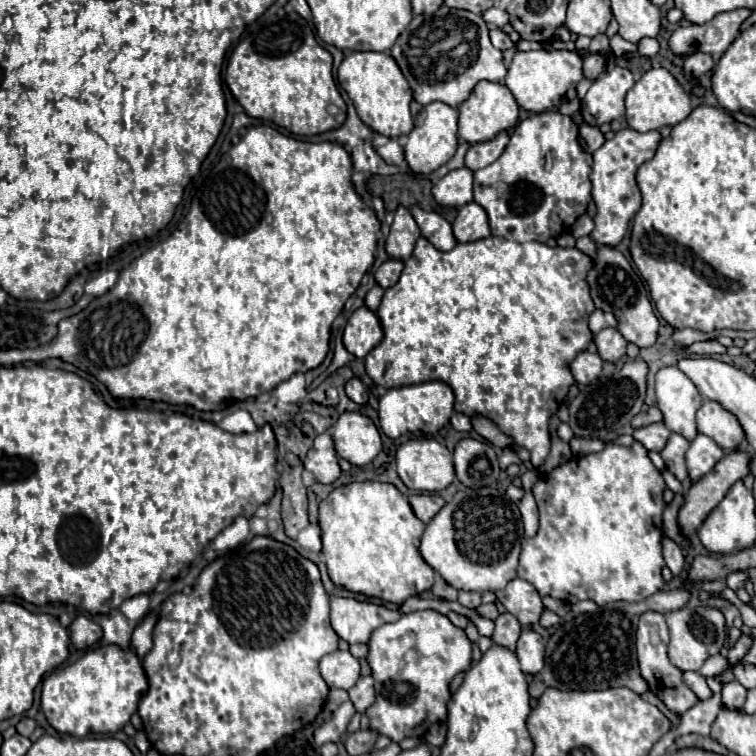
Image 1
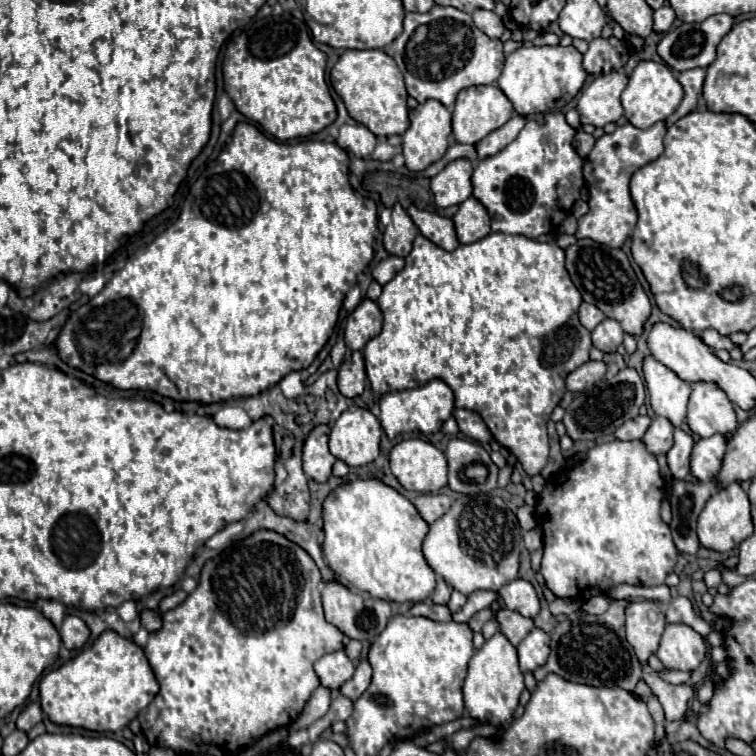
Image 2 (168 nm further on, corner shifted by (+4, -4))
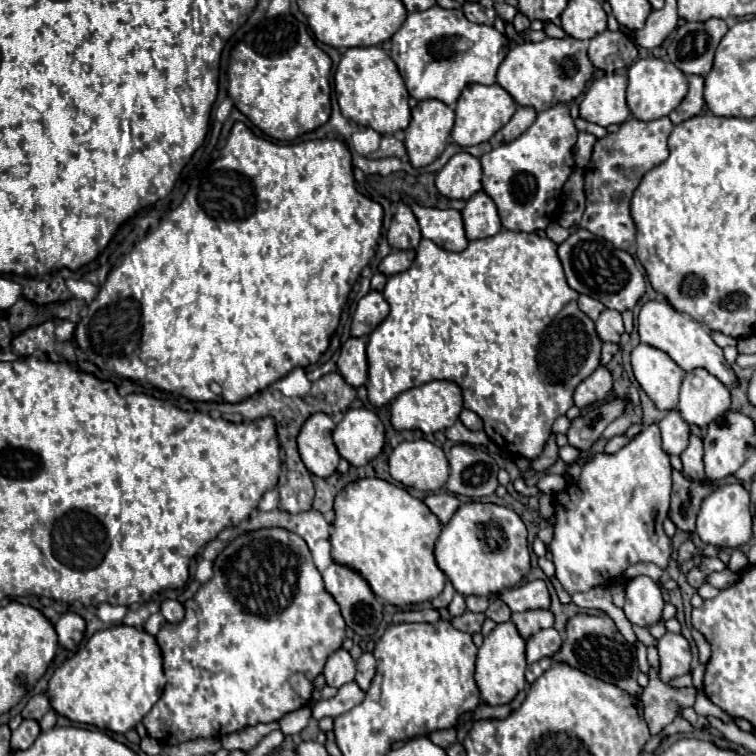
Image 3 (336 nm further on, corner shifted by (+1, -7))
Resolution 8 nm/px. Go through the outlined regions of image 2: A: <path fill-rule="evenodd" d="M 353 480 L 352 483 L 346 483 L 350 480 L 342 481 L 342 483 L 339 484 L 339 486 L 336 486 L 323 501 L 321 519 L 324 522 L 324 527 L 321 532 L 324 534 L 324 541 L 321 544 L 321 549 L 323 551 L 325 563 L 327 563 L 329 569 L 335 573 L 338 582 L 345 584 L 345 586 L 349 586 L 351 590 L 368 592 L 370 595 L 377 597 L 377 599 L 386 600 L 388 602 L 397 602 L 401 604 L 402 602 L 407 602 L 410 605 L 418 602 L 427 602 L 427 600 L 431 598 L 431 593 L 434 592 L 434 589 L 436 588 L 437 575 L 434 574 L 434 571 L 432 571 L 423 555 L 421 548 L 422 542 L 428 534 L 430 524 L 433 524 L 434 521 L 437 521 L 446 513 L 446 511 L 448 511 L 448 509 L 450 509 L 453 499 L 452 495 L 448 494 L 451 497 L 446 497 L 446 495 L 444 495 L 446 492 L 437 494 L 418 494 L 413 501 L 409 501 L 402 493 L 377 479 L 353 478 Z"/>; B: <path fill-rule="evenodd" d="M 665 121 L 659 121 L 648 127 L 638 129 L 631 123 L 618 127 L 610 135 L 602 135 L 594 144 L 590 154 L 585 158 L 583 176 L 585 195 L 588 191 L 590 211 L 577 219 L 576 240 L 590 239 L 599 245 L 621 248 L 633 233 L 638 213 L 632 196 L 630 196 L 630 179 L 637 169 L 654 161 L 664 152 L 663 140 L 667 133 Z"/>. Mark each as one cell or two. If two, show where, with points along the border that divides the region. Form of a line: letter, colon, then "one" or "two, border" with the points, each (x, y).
A: two, border (410, 502), (418, 513), (429, 525)
B: one

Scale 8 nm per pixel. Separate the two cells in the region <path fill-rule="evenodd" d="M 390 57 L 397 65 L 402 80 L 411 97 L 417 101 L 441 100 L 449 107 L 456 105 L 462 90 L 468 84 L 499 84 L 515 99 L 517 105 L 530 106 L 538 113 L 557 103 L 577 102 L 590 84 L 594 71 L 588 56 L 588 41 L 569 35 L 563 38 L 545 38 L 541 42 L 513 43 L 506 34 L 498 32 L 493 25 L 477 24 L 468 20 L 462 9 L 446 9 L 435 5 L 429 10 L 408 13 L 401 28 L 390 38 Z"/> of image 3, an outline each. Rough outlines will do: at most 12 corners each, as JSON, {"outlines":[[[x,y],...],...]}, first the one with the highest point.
{"outlines":[[[462,9],[408,13],[390,57],[417,101],[496,83],[513,42]],[[588,41],[513,43],[496,83],[538,113],[577,102]]]}

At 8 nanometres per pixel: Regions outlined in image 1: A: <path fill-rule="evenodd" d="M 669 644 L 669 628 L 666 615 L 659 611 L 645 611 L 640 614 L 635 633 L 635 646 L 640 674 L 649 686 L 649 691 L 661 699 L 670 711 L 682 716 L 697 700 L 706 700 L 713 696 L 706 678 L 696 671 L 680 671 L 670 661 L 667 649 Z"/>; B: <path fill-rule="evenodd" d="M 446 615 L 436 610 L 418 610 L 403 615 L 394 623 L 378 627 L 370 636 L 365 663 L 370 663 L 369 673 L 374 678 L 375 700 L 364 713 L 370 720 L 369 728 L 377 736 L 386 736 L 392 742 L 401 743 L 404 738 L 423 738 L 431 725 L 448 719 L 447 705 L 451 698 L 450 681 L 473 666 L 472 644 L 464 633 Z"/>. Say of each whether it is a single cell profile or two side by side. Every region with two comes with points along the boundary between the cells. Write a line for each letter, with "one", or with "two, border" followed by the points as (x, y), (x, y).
A: two, border (683, 671), (681, 674), (682, 682), (697, 699)
B: one

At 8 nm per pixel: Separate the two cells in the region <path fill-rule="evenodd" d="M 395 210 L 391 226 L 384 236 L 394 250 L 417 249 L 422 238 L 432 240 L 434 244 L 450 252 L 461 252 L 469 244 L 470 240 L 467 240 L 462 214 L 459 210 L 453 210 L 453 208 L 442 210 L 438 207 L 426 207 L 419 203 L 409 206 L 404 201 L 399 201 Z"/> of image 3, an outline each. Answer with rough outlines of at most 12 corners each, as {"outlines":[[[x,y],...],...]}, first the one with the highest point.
{"outlines":[[[404,201],[384,236],[394,250],[414,250],[421,230]],[[412,204],[422,238],[461,252],[459,210]]]}

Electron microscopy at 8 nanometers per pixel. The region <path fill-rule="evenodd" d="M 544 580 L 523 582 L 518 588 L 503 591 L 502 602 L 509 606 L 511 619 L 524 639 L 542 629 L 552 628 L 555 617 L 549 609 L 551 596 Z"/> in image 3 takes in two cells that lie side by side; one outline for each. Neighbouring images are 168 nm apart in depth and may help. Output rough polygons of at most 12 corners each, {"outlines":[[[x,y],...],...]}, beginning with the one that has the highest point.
{"outlines":[[[544,580],[503,591],[511,613],[547,609],[551,596]],[[549,608],[512,613],[524,639],[555,622]]]}

